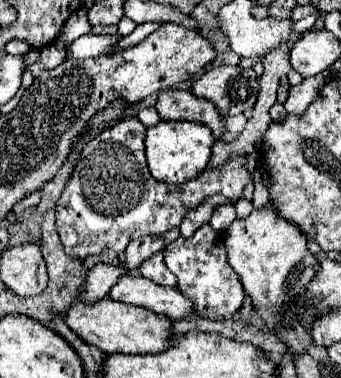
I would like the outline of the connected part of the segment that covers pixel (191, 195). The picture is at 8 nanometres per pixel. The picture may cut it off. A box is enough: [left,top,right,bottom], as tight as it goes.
[57,116,253,258]

